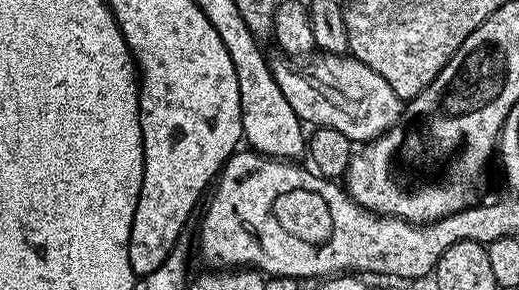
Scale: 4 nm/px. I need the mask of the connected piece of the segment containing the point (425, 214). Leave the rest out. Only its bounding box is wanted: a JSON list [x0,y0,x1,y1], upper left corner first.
[343,131,487,224]

